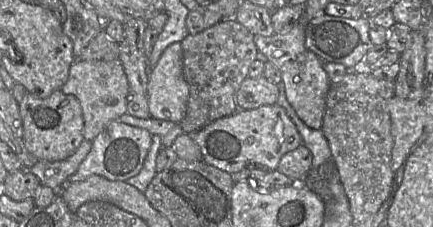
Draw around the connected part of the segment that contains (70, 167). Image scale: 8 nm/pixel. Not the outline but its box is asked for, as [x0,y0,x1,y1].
[29,139,92,191]

